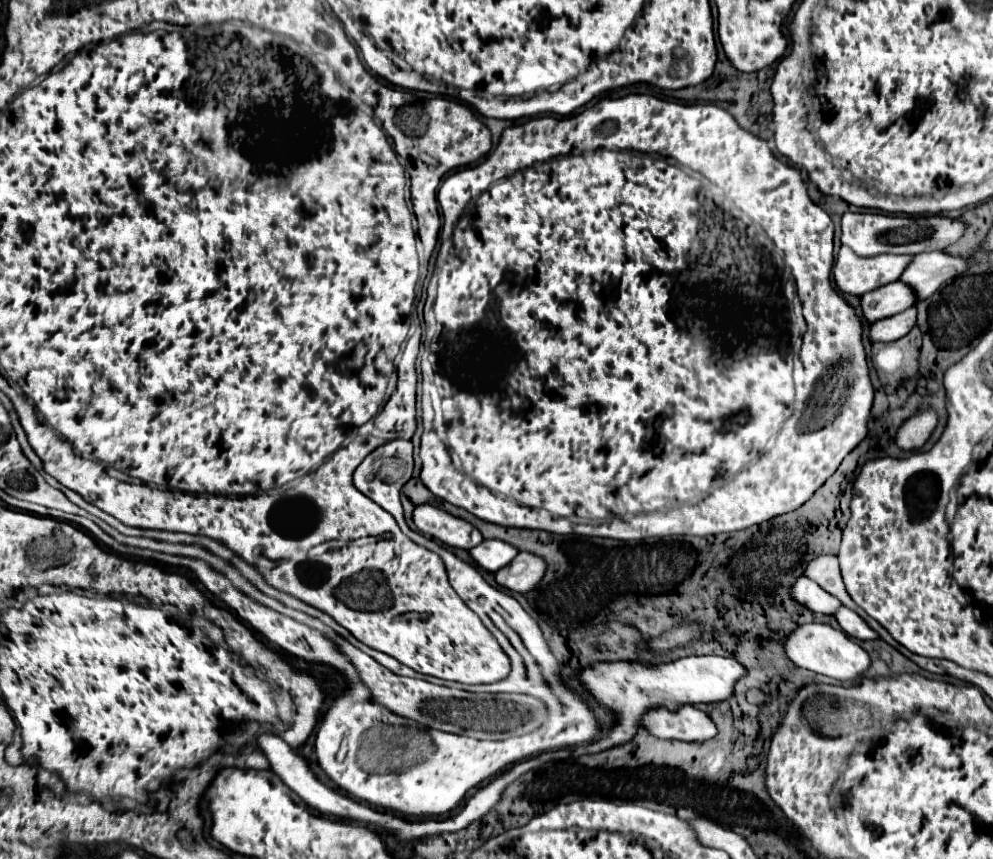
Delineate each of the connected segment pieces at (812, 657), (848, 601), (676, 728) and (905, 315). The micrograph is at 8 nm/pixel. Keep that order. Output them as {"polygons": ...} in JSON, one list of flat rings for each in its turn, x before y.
{"polygons":[[[816,623,798,627,794,633,790,633,790,637,786,639,786,655,798,667,804,667,840,681,856,681,872,665,870,655,852,637,848,637,844,631,834,629,830,625,816,625]],[[824,555,824,557,816,557,804,571,806,577,810,577,812,581,816,581,824,591,832,593,834,597,838,597,846,607,854,609,856,613,860,611,860,607,852,601,852,597,848,595,844,581,842,581,842,573,840,573,840,565,838,559,832,555]],[[684,705,680,711,670,713,656,709,644,715,642,725,660,739,680,739,688,743,706,743,718,735,718,727,704,711]],[[910,307,910,309,906,309,898,315,876,321,870,327,870,339,890,343,890,341,896,341,896,339,904,337,914,325,916,325,916,307]]]}

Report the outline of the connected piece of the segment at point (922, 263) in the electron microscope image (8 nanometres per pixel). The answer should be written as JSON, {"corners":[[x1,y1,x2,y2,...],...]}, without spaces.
{"corners":[[932,251,914,255,914,261,908,265,908,269,902,273,900,281,908,283,916,295,918,301,928,299,938,287,954,279,954,275,960,275,966,271,966,267,972,267,976,261,972,257,960,257,950,255,944,251]]}

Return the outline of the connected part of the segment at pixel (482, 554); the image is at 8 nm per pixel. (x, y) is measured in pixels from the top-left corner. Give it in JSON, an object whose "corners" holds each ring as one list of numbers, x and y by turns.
{"corners":[[488,539,476,545,474,549,470,549,470,555,482,569,496,573,498,569,506,567,518,555,518,549,500,539]]}

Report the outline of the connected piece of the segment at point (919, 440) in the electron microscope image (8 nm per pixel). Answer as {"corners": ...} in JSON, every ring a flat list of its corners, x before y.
{"corners":[[926,409,918,415,914,415,912,419,908,419,906,423,902,423,902,427,896,433,896,443,902,449,918,449,926,443,926,439,930,437,932,429,936,427,936,413,932,409]]}

